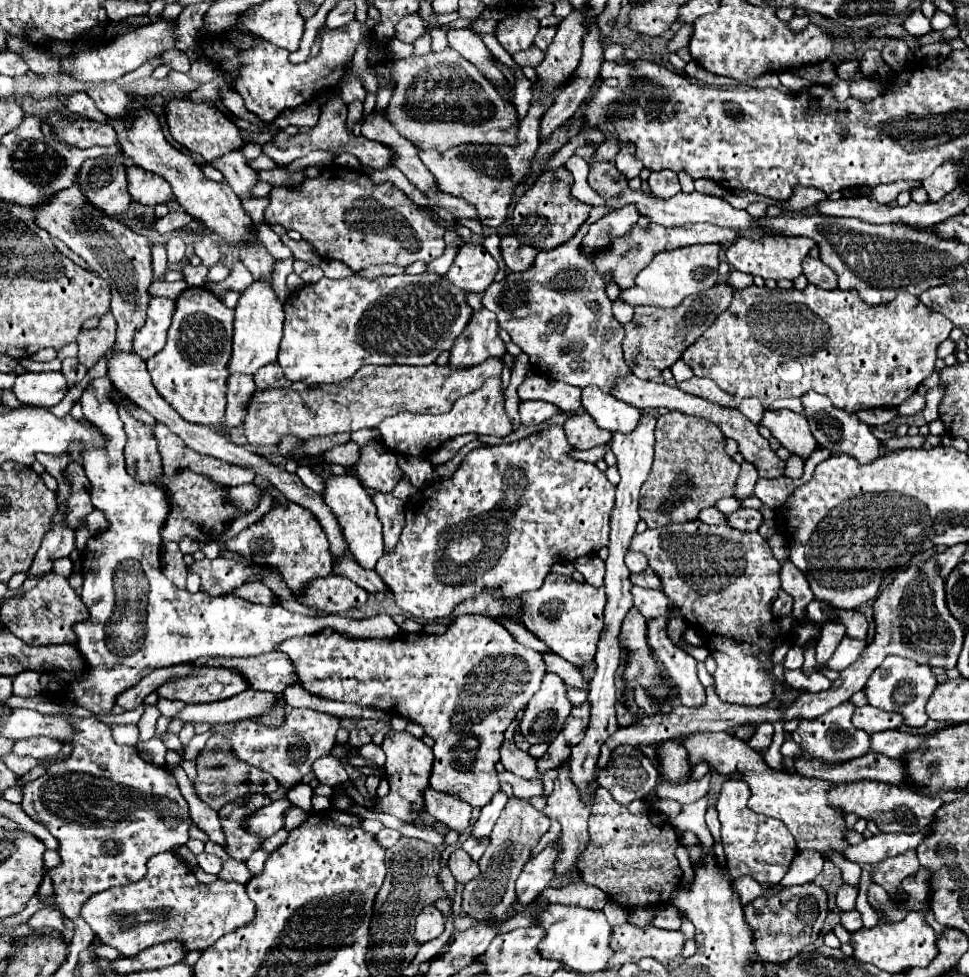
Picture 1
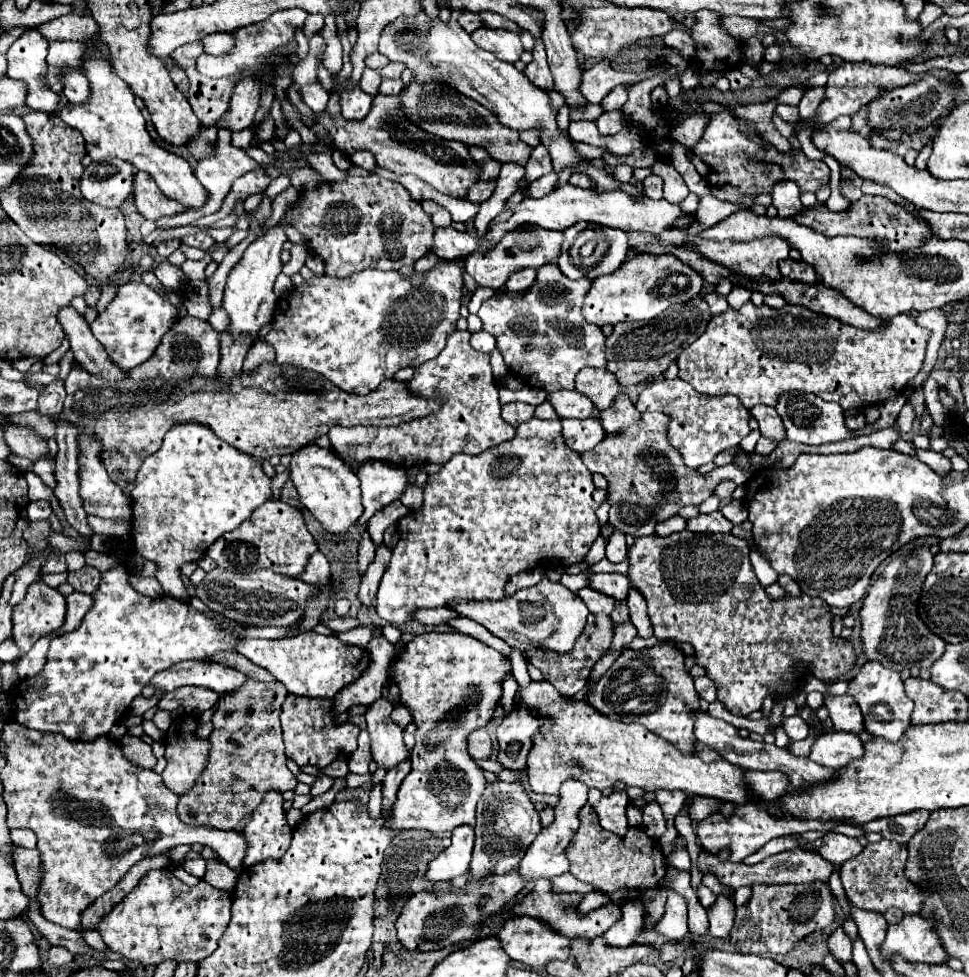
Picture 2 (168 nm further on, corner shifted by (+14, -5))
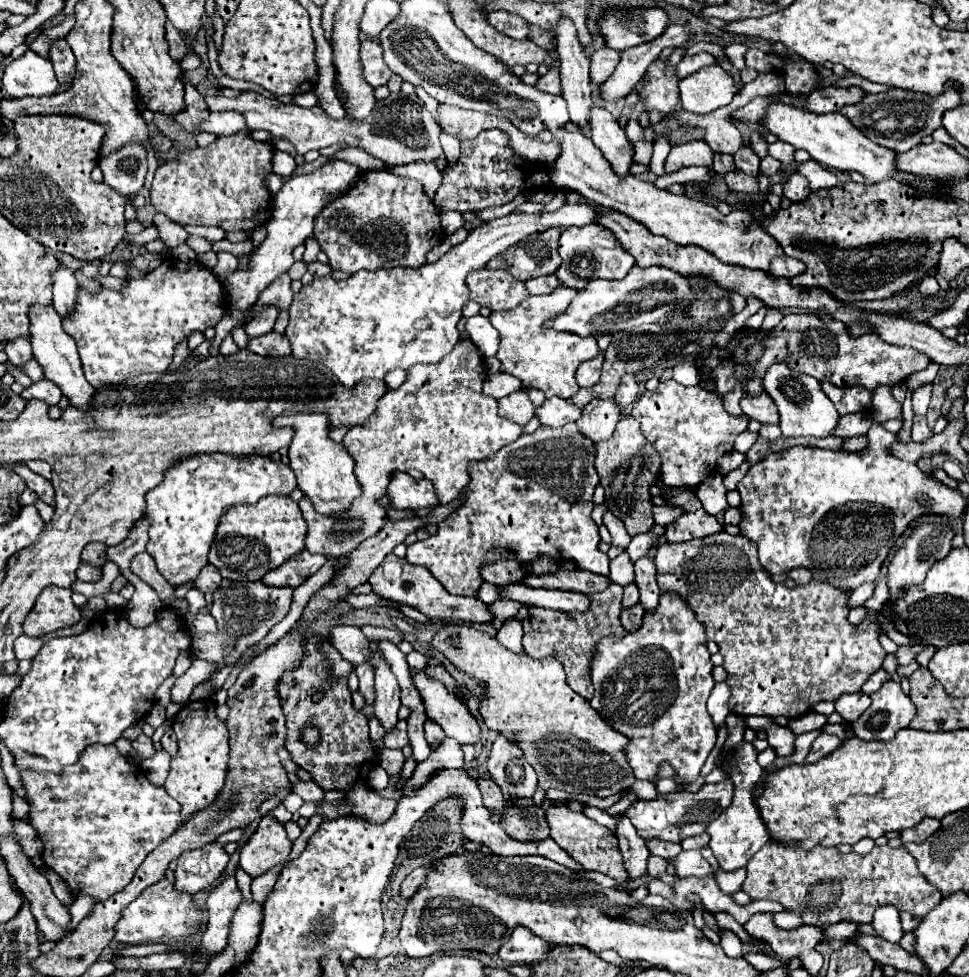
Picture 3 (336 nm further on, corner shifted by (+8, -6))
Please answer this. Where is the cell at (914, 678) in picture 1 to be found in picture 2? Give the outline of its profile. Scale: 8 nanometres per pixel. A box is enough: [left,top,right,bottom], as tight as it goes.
[847,661,913,741]

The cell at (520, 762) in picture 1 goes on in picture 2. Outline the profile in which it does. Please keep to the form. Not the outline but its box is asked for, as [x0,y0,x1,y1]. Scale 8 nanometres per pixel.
[469,729,493,759]

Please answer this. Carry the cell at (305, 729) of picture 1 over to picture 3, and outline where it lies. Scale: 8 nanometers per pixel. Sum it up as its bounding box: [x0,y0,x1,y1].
[239,816,291,878]

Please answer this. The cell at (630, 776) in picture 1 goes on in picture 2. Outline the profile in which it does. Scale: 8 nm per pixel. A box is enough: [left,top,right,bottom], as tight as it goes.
[589,783,629,835]

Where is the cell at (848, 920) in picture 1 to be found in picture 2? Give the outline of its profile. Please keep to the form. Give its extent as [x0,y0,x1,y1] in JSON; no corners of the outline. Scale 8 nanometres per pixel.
[829,927,851,961]

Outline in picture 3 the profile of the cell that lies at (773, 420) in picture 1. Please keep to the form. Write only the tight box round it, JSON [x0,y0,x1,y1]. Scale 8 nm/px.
[739,392,779,424]

